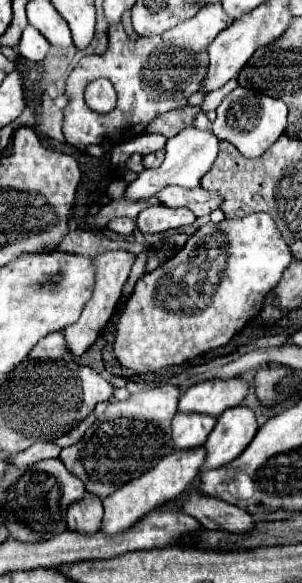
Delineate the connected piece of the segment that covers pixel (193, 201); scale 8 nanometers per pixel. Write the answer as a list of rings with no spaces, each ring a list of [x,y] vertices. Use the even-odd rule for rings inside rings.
[[[171,186],[171,188],[163,188],[163,192],[159,192],[157,196],[165,206],[169,206],[169,208],[189,208],[195,216],[207,216],[215,208],[219,208],[221,202],[223,202],[219,192],[205,190],[201,186],[197,186],[197,188]]]

